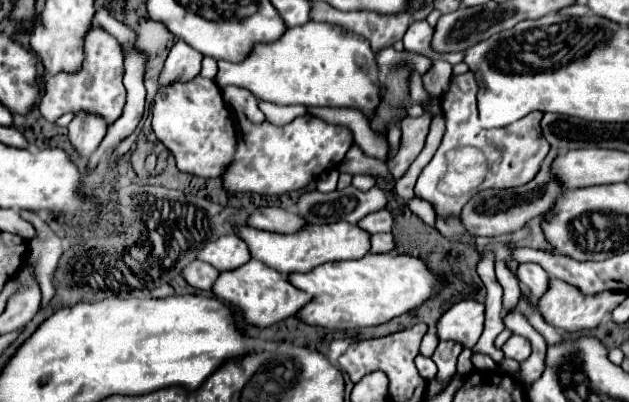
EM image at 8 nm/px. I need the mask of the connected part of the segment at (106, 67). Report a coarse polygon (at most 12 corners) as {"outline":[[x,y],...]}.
{"outline":[[96,21],[76,73],[46,81],[46,121],[90,111],[124,109],[124,53]]}

